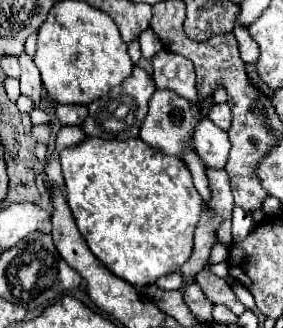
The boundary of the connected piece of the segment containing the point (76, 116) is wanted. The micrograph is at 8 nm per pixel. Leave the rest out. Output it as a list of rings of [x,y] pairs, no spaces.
[[[58,104],[56,116],[58,116],[62,126],[70,126],[70,124],[80,126],[88,116],[88,106],[64,106],[64,104]]]

